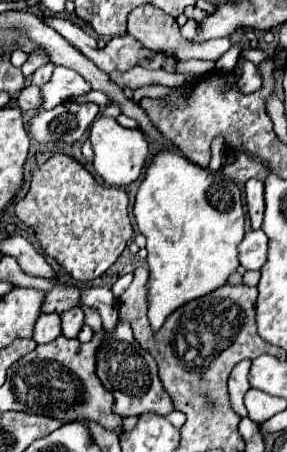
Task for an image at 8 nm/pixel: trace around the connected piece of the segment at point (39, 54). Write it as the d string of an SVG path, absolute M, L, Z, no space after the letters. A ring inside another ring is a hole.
M35 49L35 51L29 55L29 59L25 61L25 65L21 67L21 71L23 71L25 77L31 77L31 75L35 73L35 69L43 67L45 63L49 63L49 53L43 51L43 49Z

